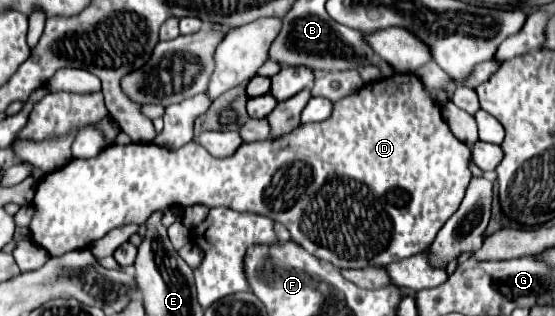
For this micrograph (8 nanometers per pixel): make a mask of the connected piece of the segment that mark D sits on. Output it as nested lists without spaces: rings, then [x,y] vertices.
[[[413,73],[407,75],[391,75],[373,83],[363,85],[359,91],[339,99],[333,103],[333,113],[329,119],[321,121],[321,123],[307,123],[307,125],[299,125],[295,131],[291,131],[291,135],[283,135],[283,139],[267,139],[267,141],[255,141],[255,143],[243,143],[231,157],[225,159],[217,159],[213,155],[209,155],[199,143],[191,141],[187,145],[183,145],[177,151],[167,151],[163,147],[155,147],[149,143],[129,143],[129,145],[109,145],[107,149],[103,149],[95,159],[71,159],[71,163],[67,163],[63,169],[49,173],[35,191],[35,217],[29,225],[31,235],[35,239],[37,245],[41,245],[51,257],[63,255],[67,251],[75,251],[75,249],[85,249],[89,247],[95,239],[101,239],[103,235],[107,235],[111,229],[115,227],[123,227],[123,225],[143,225],[143,221],[159,209],[169,209],[171,205],[179,205],[179,207],[189,207],[189,205],[207,205],[207,207],[227,207],[233,211],[247,211],[247,213],[259,213],[265,215],[273,221],[283,223],[289,233],[291,239],[295,243],[299,243],[303,249],[307,249],[311,255],[329,261],[331,265],[339,267],[339,269],[363,269],[363,267],[371,267],[371,265],[389,265],[393,261],[417,255],[421,251],[425,251],[427,247],[431,247],[437,231],[443,227],[443,223],[451,217],[451,213],[455,213],[459,209],[459,203],[465,195],[465,189],[471,181],[471,171],[469,171],[469,147],[465,143],[461,143],[451,129],[447,127],[447,123],[441,117],[441,107],[431,99],[431,95],[427,95],[425,85],[421,83],[421,79]]]

